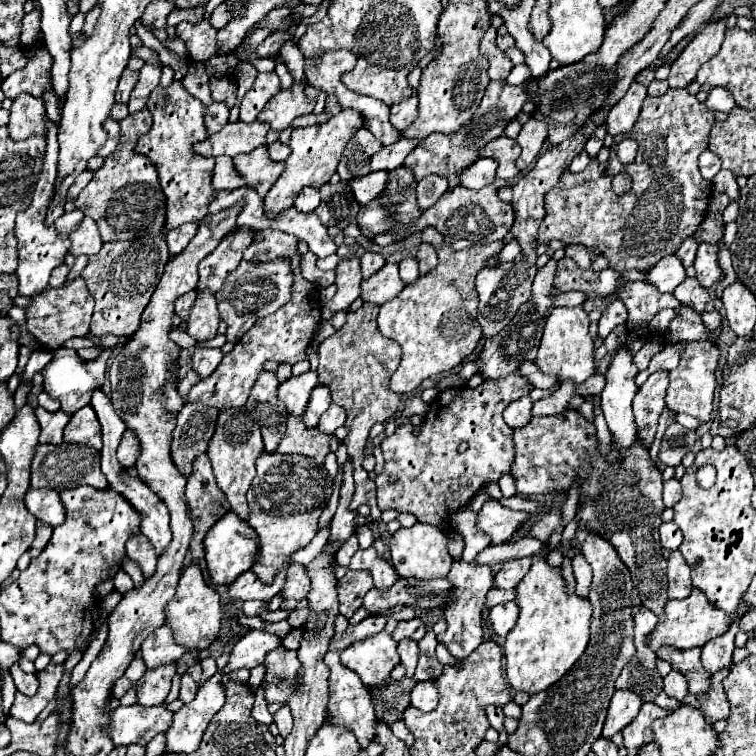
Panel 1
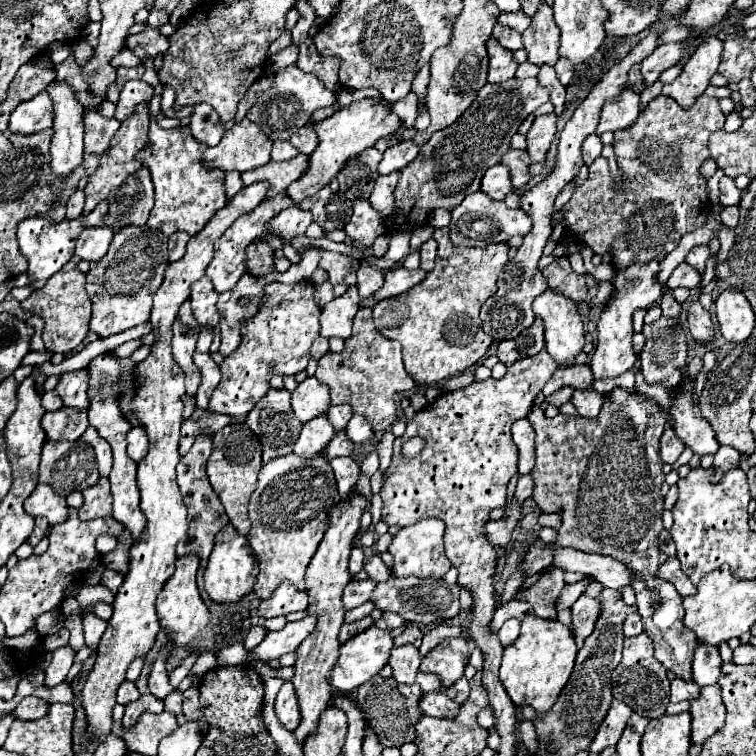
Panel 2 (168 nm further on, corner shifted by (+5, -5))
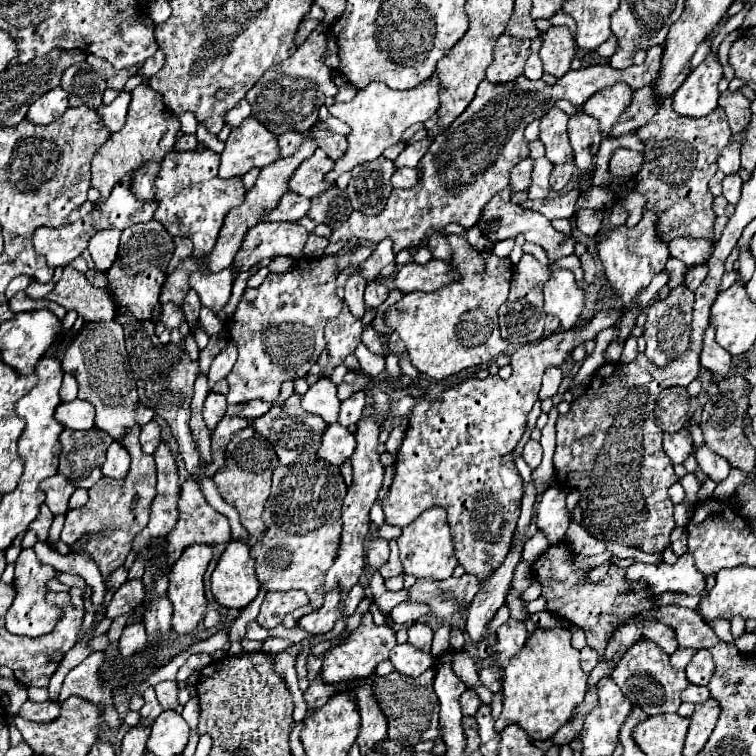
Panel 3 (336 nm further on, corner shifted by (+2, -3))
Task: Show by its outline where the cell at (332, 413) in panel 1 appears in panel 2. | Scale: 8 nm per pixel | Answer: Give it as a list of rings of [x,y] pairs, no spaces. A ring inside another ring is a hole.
[[[340,403],[340,405],[332,405],[330,409],[328,409],[328,419],[330,419],[330,423],[334,425],[334,429],[336,431],[340,431],[340,429],[344,429],[346,427],[346,423],[350,421],[350,417],[354,415],[352,413],[352,407],[350,405],[346,405],[346,403]]]

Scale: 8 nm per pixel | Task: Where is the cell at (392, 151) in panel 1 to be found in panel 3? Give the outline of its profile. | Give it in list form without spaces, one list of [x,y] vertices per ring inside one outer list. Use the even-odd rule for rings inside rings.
[[[421,139],[421,141],[415,141],[415,143],[409,143],[405,147],[405,151],[395,159],[395,165],[397,167],[417,167],[419,159],[425,155],[425,151],[429,149],[433,139]]]

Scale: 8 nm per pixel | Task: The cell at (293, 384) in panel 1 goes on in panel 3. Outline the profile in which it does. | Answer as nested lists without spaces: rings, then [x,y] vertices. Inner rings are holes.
[[[321,377],[301,397],[301,405],[303,405],[305,411],[323,417],[327,423],[337,421],[337,413],[339,413],[337,385],[333,381],[329,381],[327,377]]]

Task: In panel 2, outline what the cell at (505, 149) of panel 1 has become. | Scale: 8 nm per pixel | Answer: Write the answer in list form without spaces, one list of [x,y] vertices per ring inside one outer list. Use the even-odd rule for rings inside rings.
[[[510,149],[510,151],[504,155],[502,165],[510,167],[514,189],[524,189],[524,185],[528,185],[528,181],[532,179],[532,175],[530,175],[530,157],[528,157],[526,151]]]

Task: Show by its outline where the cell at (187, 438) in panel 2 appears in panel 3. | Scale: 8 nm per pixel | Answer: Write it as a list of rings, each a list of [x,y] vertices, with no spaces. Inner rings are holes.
[[[251,401],[251,403],[243,403],[243,405],[237,405],[237,407],[231,407],[229,411],[233,411],[233,415],[237,417],[245,417],[245,419],[257,419],[261,417],[271,405],[265,403],[265,401]]]

